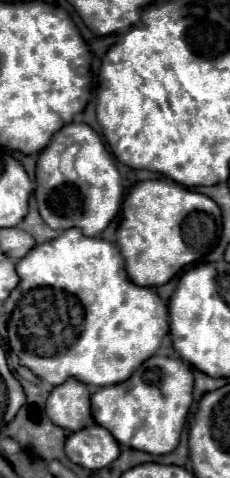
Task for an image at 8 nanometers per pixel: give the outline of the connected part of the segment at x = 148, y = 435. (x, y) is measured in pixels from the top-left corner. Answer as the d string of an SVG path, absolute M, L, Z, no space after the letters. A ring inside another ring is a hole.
M152 356L126 382L94 392L92 416L122 446L148 454L168 454L178 446L192 404L192 384L192 370L180 358Z

